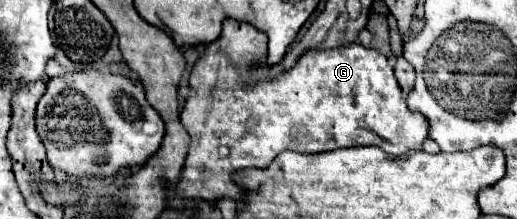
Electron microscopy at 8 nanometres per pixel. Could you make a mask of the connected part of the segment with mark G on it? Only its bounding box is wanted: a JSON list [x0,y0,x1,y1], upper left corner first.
[172,19,428,201]

